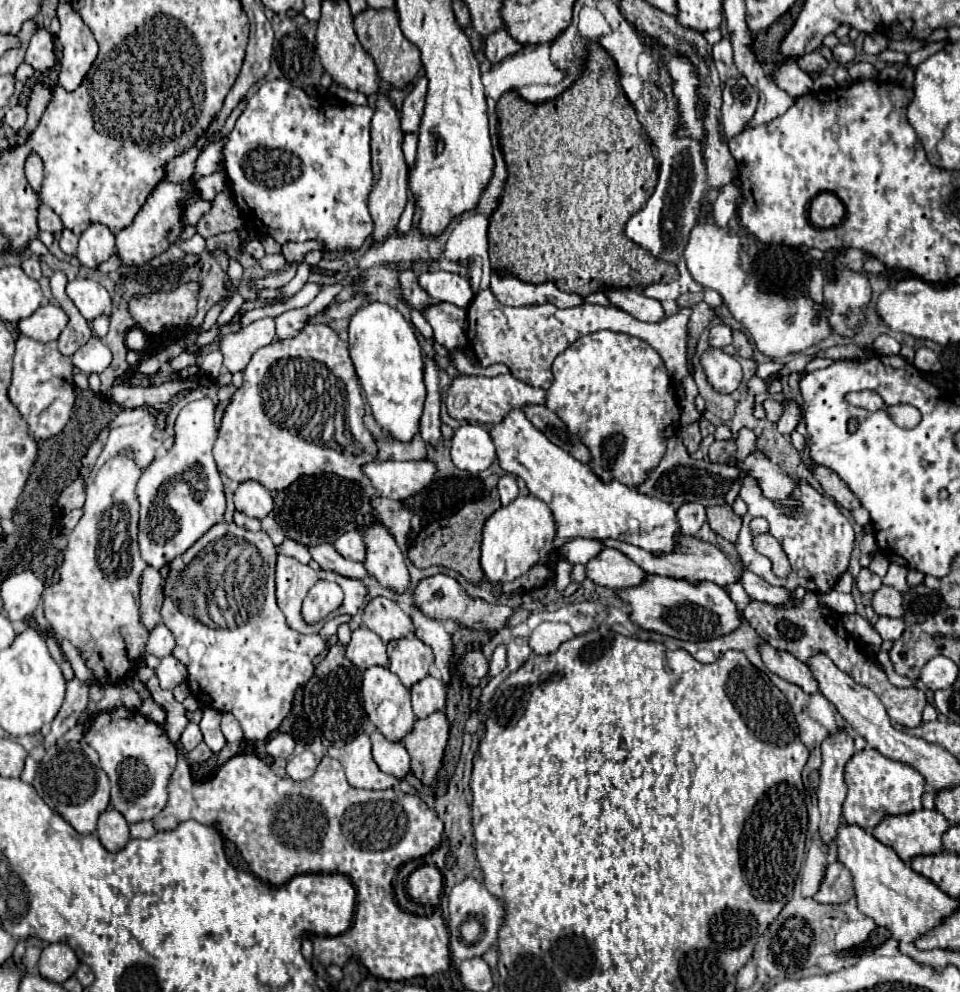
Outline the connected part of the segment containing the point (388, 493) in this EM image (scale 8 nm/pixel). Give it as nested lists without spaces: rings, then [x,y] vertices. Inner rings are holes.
[[[373,461],[363,465],[365,477],[371,481],[371,491],[377,497],[405,499],[425,489],[435,479],[431,461]]]

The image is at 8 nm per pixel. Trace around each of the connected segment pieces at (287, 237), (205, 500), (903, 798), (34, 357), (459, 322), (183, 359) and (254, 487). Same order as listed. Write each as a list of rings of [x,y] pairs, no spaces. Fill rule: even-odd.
[[[273,79],[267,81],[265,85],[259,87],[259,91],[249,97],[247,101],[247,109],[241,113],[241,117],[235,123],[235,129],[229,133],[229,143],[223,149],[223,159],[225,159],[225,171],[231,179],[231,187],[233,187],[233,195],[237,199],[237,205],[245,211],[245,215],[251,215],[255,219],[261,221],[263,231],[273,237],[277,243],[287,243],[287,241],[309,241],[309,239],[319,239],[325,241],[327,251],[341,251],[341,249],[349,249],[355,251],[363,245],[363,241],[371,235],[373,231],[373,221],[369,215],[369,207],[367,207],[367,197],[373,189],[373,173],[371,173],[371,149],[369,149],[369,127],[371,127],[371,117],[373,117],[373,109],[371,107],[361,107],[361,105],[347,105],[347,107],[333,107],[331,105],[331,117],[327,113],[321,111],[321,105],[317,99],[309,97],[303,89],[293,87],[289,81],[283,79]]]
[[[209,397],[187,403],[179,411],[175,423],[175,445],[167,451],[167,455],[145,467],[137,483],[137,501],[141,505],[139,551],[143,561],[155,569],[169,565],[175,557],[185,553],[205,531],[223,521],[223,483],[211,455],[213,441],[217,437],[213,419],[215,403]]]
[[[865,747],[863,751],[857,751],[845,767],[845,781],[847,799],[843,803],[843,817],[847,823],[857,823],[865,829],[871,829],[885,817],[885,813],[909,813],[921,809],[925,785],[921,773],[913,767],[883,757],[877,749]]]
[[[21,335],[15,343],[13,377],[7,389],[7,397],[17,407],[21,417],[27,421],[29,433],[35,441],[57,435],[67,425],[75,403],[71,357],[61,355],[57,351],[57,341],[37,343]]]
[[[435,303],[425,309],[421,309],[423,317],[431,323],[435,341],[443,345],[445,349],[453,351],[461,345],[465,345],[467,337],[467,309],[451,305],[451,303]]]
[[[183,352],[181,355],[177,356],[170,362],[170,366],[172,370],[179,371],[189,365],[193,365],[196,363],[195,355],[191,355],[191,353]]]
[[[259,481],[241,483],[235,491],[233,501],[237,511],[257,519],[263,519],[273,511],[273,497],[267,489],[263,489],[263,485],[259,485]]]

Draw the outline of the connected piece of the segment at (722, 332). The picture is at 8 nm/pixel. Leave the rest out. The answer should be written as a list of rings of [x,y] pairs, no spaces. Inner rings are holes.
[[[719,323],[719,325],[713,325],[709,329],[709,345],[711,347],[725,347],[733,341],[733,333],[731,333],[731,327],[725,325],[725,323]]]

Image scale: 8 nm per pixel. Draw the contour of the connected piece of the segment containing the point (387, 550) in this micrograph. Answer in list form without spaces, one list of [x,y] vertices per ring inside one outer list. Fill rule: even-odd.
[[[381,521],[361,527],[361,533],[367,547],[365,569],[375,575],[381,585],[403,593],[409,587],[409,571],[393,533]]]

